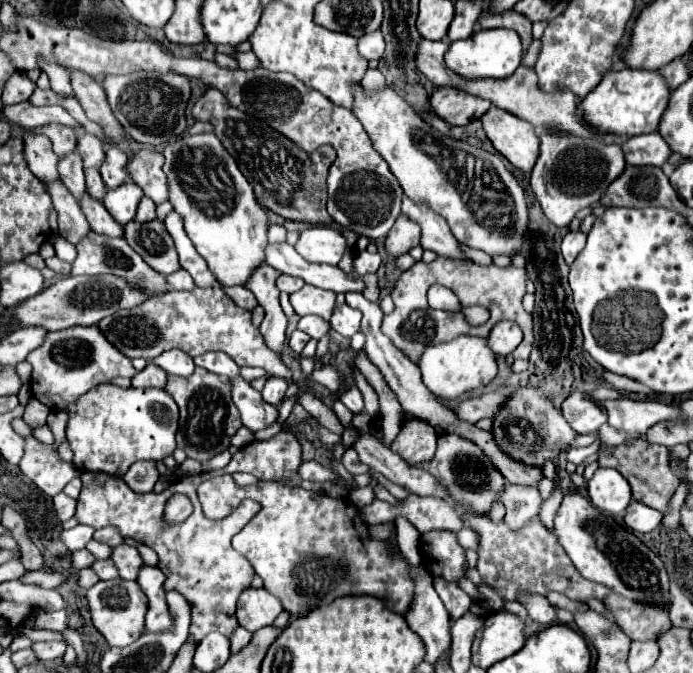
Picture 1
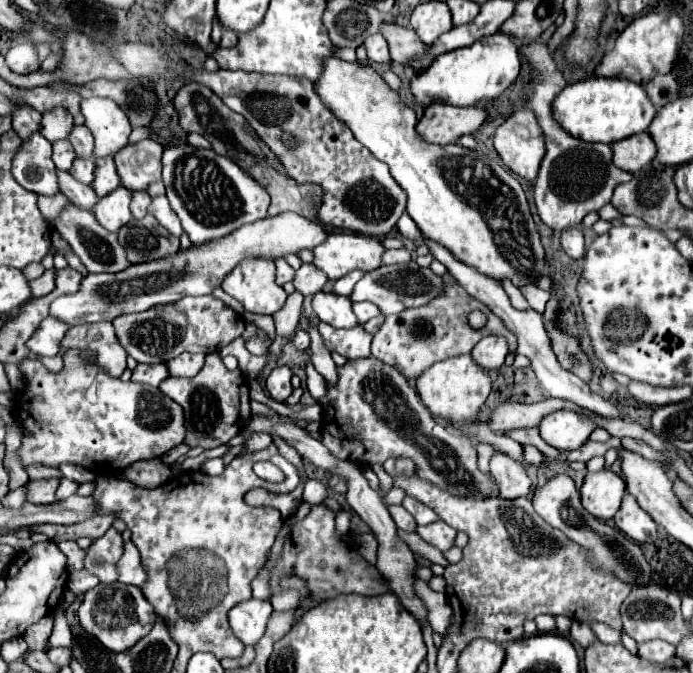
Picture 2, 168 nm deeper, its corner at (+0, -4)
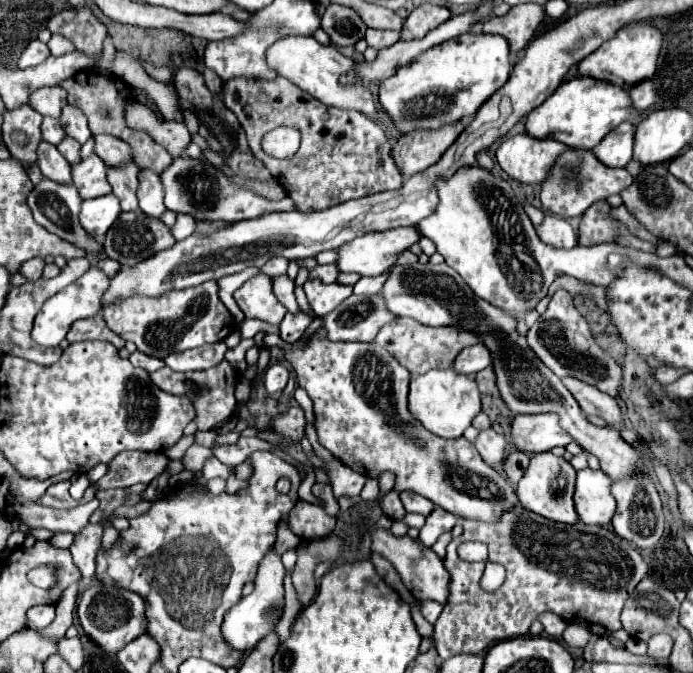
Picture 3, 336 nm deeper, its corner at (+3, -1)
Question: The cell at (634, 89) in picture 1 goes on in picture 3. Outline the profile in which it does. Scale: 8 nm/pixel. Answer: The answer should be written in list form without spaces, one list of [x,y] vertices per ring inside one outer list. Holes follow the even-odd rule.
[[[579,76],[569,82],[563,82],[555,90],[555,94],[551,94],[541,106],[529,112],[525,120],[525,132],[531,134],[531,138],[555,138],[565,146],[591,150],[603,140],[605,134],[609,134],[621,122],[625,122],[631,116],[631,112],[633,104],[627,90],[609,82]]]

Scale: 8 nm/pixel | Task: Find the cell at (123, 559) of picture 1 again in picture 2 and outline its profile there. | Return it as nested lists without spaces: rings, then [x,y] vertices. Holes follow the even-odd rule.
[[[108,529],[100,539],[86,551],[84,567],[96,575],[102,583],[118,581],[118,559],[122,557],[124,541],[116,529]]]

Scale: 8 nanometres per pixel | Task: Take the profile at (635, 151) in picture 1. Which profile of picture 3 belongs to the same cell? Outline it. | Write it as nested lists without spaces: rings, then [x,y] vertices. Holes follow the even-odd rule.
[[[623,122],[619,130],[611,130],[599,146],[595,146],[593,154],[605,164],[613,168],[625,168],[627,162],[633,158],[633,134],[635,128],[629,122]]]

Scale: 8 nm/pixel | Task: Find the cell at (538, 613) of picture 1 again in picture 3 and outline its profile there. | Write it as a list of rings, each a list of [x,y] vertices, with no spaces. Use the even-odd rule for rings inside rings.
[[[569,624],[563,632],[563,640],[567,642],[567,646],[575,646],[575,648],[585,648],[589,638],[591,638],[591,632],[581,624]]]

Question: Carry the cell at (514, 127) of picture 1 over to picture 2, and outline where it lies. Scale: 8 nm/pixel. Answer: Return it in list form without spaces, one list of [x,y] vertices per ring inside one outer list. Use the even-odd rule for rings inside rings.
[[[530,109],[514,111],[494,131],[494,147],[512,173],[528,181],[536,179],[544,157],[544,141]]]

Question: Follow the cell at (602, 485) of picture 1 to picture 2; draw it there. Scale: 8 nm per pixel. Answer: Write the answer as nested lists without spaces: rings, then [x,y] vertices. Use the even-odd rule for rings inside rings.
[[[610,469],[586,473],[584,485],[580,489],[582,505],[586,507],[588,513],[592,513],[598,519],[612,519],[620,509],[624,493],[626,493],[624,479]]]

